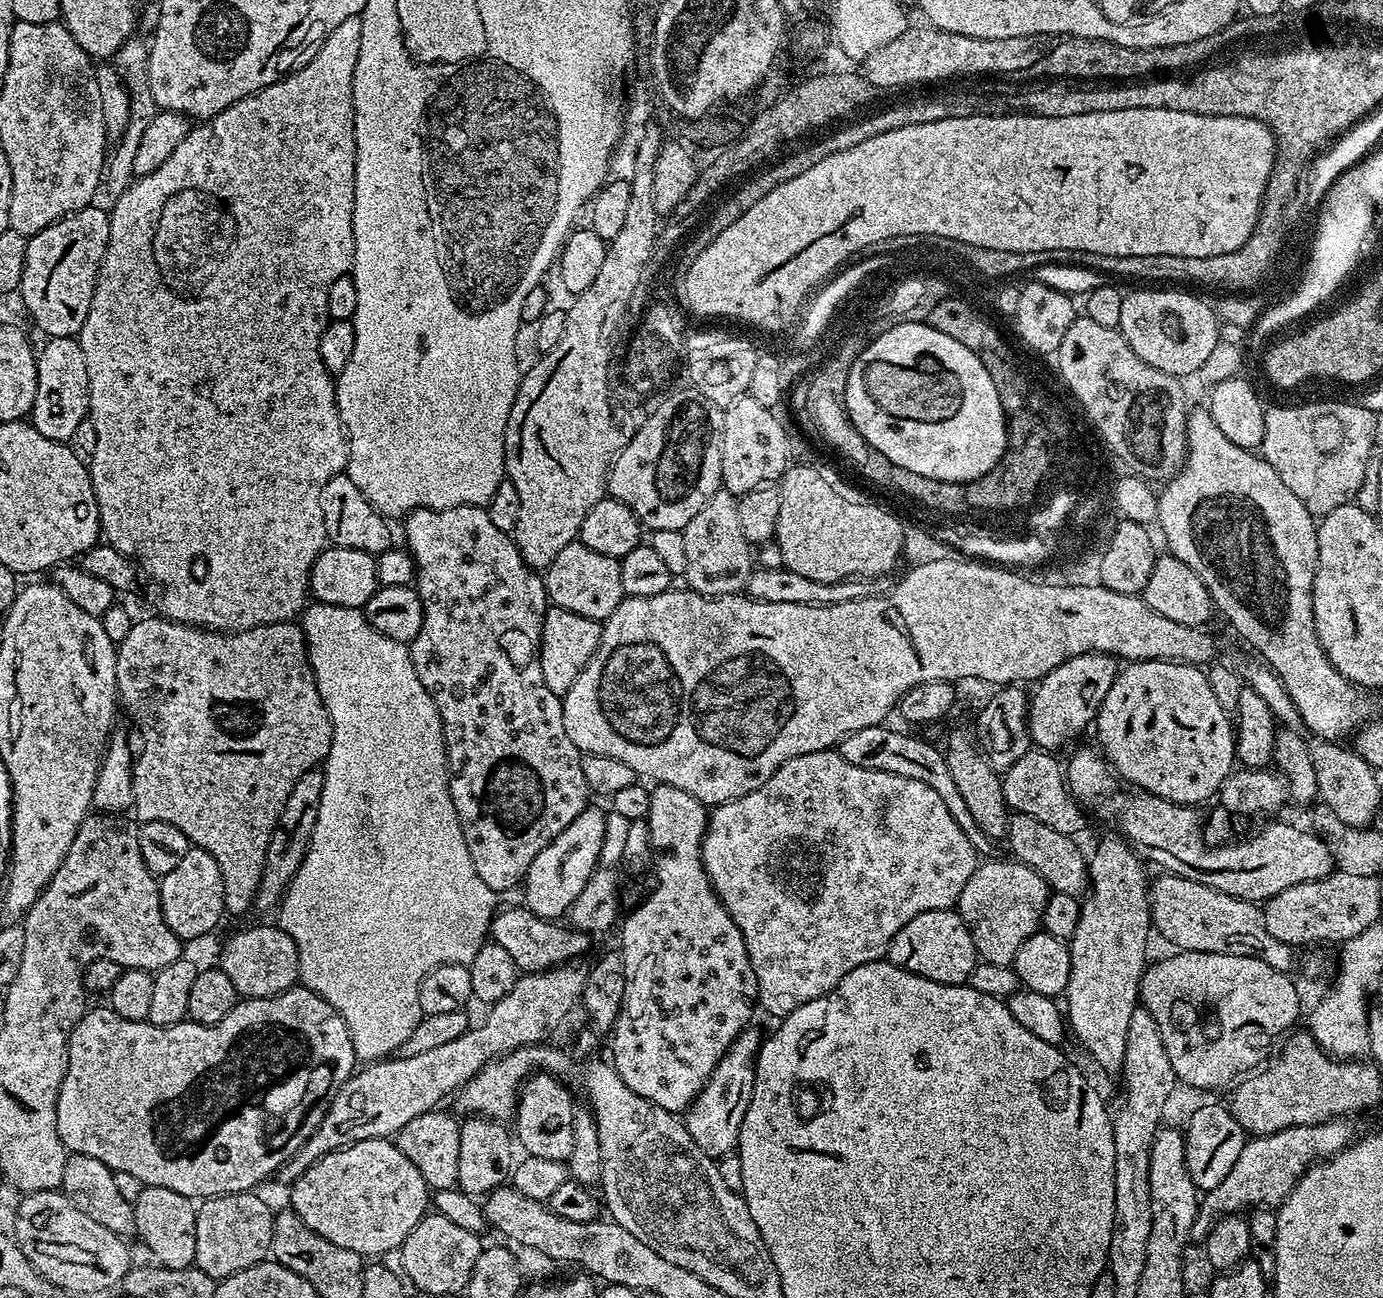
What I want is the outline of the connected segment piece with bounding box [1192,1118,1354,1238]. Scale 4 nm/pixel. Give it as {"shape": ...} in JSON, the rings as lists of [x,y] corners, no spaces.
{"shape":[[[1348,1118],[1327,1120],[1314,1126],[1294,1126],[1269,1136],[1245,1139],[1242,1154],[1238,1154],[1238,1162],[1234,1162],[1230,1174],[1226,1174],[1226,1179],[1219,1186],[1214,1186],[1214,1190],[1203,1193],[1192,1236],[1207,1237],[1213,1224],[1225,1214],[1240,1214],[1253,1208],[1279,1209],[1313,1164],[1337,1156],[1353,1143],[1352,1123]]]}

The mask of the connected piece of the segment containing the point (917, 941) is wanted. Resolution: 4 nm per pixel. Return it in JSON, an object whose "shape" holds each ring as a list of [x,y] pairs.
{"shape":[[[952,908],[926,910],[926,914],[910,918],[910,922],[894,934],[886,959],[894,966],[930,978],[930,982],[943,984],[968,984],[978,963],[974,938],[959,911]]]}

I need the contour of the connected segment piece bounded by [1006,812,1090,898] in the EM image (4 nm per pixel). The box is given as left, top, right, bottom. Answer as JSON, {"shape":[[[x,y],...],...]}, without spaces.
{"shape":[[[1012,812],[1008,817],[1008,831],[1006,841],[1013,857],[1021,864],[1030,866],[1049,886],[1052,892],[1070,894],[1077,898],[1083,897],[1089,891],[1088,878],[1089,857],[1084,856],[1082,849],[1076,845],[1077,841],[1066,834],[1058,834],[1054,826],[1042,826],[1038,818],[1030,818],[1030,814]]]}

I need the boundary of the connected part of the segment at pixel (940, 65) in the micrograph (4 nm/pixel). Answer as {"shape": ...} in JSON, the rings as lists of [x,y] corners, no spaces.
{"shape":[[[909,26],[892,42],[870,53],[862,62],[862,73],[877,90],[908,88],[911,84],[928,84],[931,80],[948,80],[951,76],[1011,77],[1016,70],[1029,69],[1046,51],[1041,37],[970,38],[966,34],[942,32],[938,28]]]}

